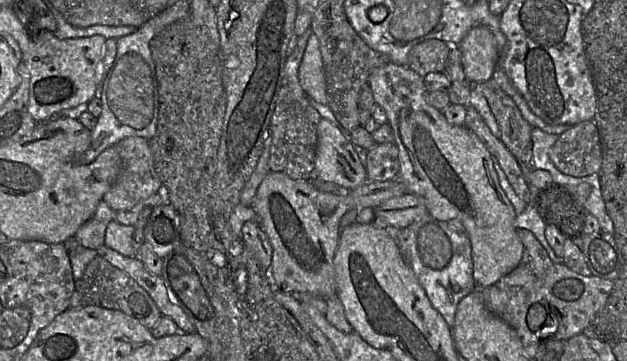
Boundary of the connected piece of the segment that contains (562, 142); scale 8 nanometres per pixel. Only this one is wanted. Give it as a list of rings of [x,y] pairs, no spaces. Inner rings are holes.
[[[581,122],[562,133],[549,156],[563,174],[579,178],[599,174],[602,144],[595,123]]]

